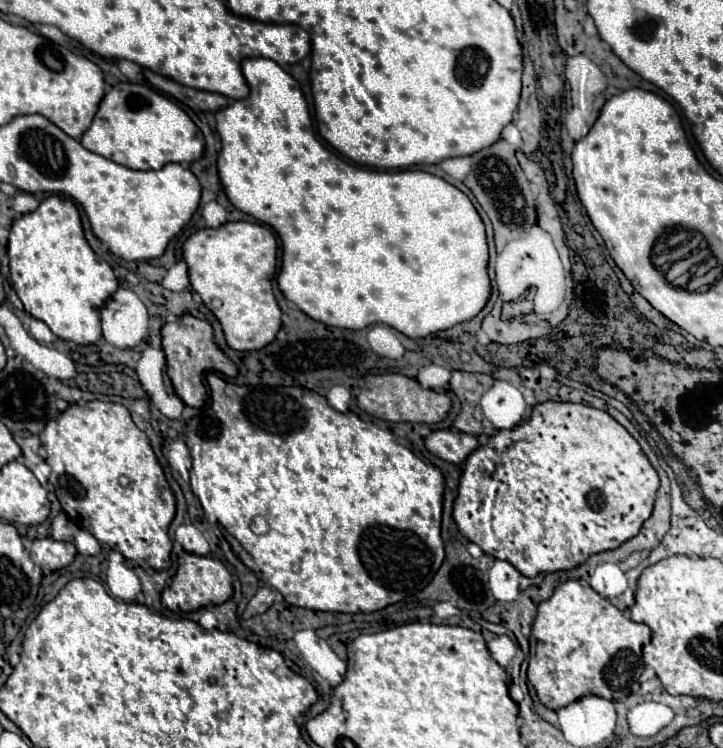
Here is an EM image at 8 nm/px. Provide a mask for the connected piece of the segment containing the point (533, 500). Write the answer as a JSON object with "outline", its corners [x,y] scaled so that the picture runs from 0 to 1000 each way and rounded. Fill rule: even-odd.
{"outline":[[[752,537],[752,540],[741,540],[736,548],[736,556],[730,564],[722,564],[719,570],[708,572],[708,575],[689,575],[683,583],[678,583],[678,588],[658,599],[645,620],[642,620],[642,631],[636,639],[636,652],[633,652],[633,666],[628,668],[628,698],[633,703],[633,709],[656,727],[661,727],[672,741],[689,746],[689,749],[700,749],[708,757],[714,757],[725,770],[739,773],[750,765],[772,765],[772,762],[788,762],[797,759],[802,754],[808,754],[813,749],[816,741],[824,738],[835,738],[835,735],[849,735],[858,727],[863,727],[866,722],[871,722],[874,717],[882,714],[882,709],[888,706],[888,701],[899,693],[902,687],[902,676],[905,676],[905,666],[907,666],[907,655],[913,650],[910,634],[902,626],[902,620],[896,618],[893,607],[888,604],[885,594],[866,578],[866,572],[860,572],[841,551],[811,543],[811,540],[786,540],[786,537]]]}

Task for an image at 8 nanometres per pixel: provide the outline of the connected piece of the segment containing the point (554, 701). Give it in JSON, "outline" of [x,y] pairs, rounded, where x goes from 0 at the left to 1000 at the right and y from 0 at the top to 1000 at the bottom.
{"outline":[[[786,775],[744,810],[733,850],[730,912],[761,949],[780,947],[816,928],[858,939],[874,928],[877,917],[882,920],[882,906],[891,898],[888,864],[899,848],[893,834],[866,826],[813,781]]]}

